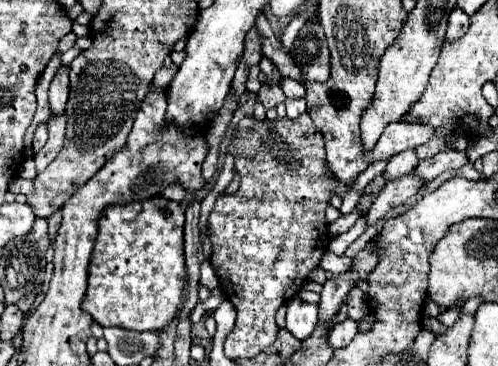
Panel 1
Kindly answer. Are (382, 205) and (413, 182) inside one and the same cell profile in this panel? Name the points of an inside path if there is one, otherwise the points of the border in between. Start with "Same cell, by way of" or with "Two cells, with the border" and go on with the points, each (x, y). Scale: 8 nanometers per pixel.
Same cell, by way of (397, 192)

